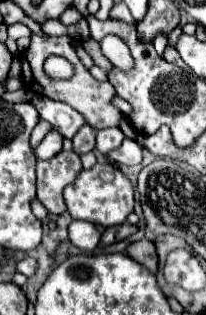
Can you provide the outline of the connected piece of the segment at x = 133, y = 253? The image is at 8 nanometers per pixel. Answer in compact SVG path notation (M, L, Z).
M140 239L136 243L130 243L128 249L126 249L126 253L134 261L138 261L140 265L144 265L150 273L156 273L156 269L158 269L158 255L156 255L156 247L154 247L152 241Z

